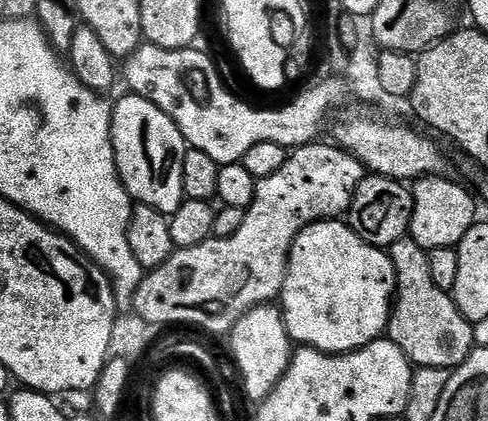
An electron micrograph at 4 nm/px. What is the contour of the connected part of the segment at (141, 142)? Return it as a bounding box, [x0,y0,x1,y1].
[113,95,186,215]

